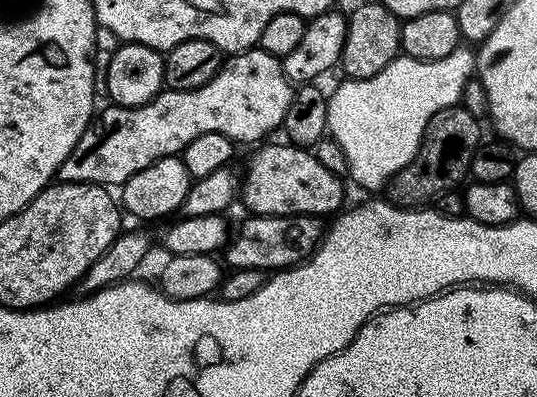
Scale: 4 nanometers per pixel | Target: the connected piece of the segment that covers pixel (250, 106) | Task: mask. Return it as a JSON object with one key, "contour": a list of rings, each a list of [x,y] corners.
{"contour":[[[254,49],[230,54],[219,73],[199,89],[165,89],[147,105],[138,107],[106,106],[102,110],[106,111],[102,115],[100,112],[79,137],[79,145],[71,149],[67,161],[57,170],[57,179],[62,183],[120,185],[139,169],[184,151],[202,133],[223,133],[237,145],[268,140],[272,136],[269,134],[284,124],[294,90],[281,68],[281,60],[271,53]]]}

